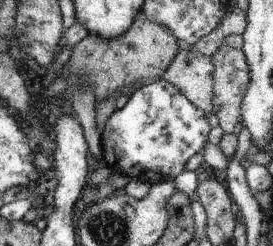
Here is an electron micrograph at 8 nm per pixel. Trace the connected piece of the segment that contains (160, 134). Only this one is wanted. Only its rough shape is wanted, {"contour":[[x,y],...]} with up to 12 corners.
{"contour":[[162,79],[101,134],[112,173],[177,179],[204,150],[206,113]]}

